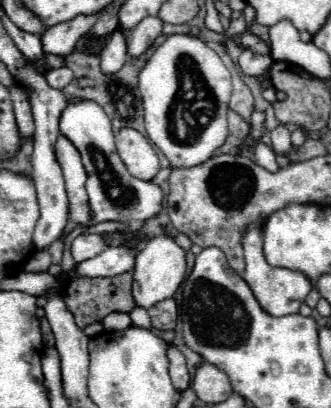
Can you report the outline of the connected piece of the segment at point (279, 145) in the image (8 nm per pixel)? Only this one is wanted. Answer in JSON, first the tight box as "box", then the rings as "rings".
{"box":[270,124,296,156],"rings":[[[284,124],[276,126],[276,128],[270,132],[270,140],[272,140],[272,150],[274,150],[276,154],[280,154],[280,156],[288,156],[290,152],[296,150],[296,148],[292,146],[292,142],[290,142],[290,132],[288,132],[288,128],[286,128]]]}

